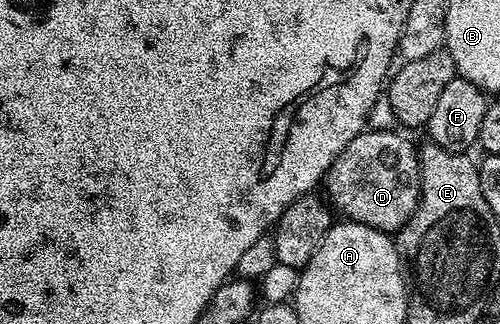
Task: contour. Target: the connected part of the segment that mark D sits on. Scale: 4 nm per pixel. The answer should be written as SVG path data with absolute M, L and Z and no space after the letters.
M366 129L353 136L349 144L333 160L325 179L326 201L336 215L349 222L360 222L369 228L377 228L383 234L394 235L411 219L419 203L419 151L416 143L411 143L398 129L377 131Z

